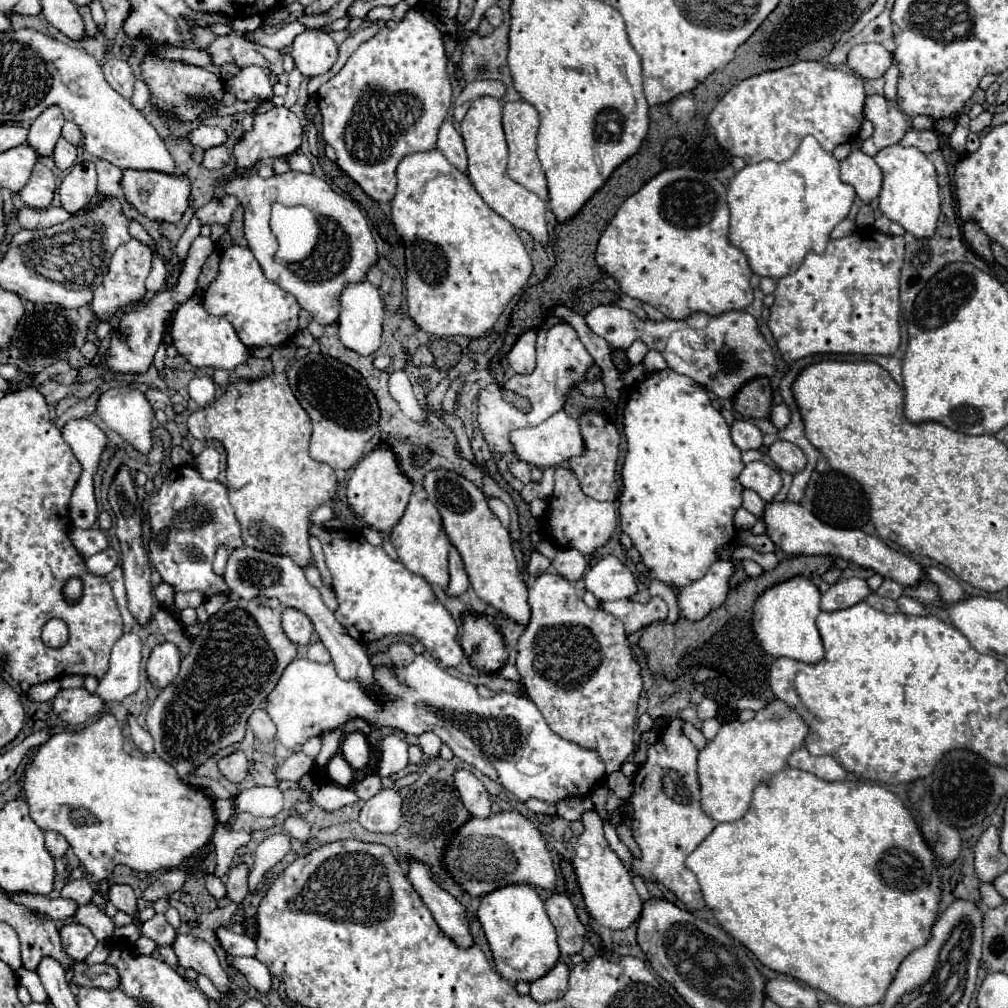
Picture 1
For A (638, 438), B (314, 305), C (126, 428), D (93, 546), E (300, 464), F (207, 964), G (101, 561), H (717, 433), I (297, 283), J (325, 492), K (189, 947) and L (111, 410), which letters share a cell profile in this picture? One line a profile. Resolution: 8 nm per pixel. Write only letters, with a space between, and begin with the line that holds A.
A H
B I
C L
D
E J
F K
G

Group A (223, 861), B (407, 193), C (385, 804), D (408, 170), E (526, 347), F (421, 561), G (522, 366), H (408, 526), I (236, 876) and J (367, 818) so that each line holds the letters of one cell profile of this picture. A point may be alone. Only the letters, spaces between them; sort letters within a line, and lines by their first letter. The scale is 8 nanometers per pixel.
A
B D
C J
E G
F H
I

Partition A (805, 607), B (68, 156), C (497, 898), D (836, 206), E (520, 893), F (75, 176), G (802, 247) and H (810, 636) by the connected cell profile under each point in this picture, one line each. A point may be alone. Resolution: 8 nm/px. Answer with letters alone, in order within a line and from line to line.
A H
B
C E
D G
F

